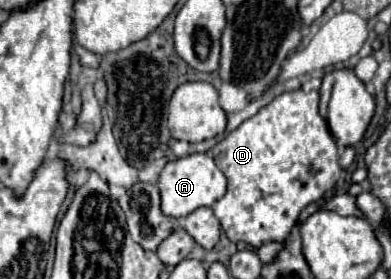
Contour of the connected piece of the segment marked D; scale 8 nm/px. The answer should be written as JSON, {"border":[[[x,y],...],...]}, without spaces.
{"border":[[[286,92],[274,98],[268,106],[264,106],[256,116],[242,122],[236,130],[232,130],[222,142],[218,142],[214,148],[214,162],[222,170],[222,174],[228,180],[228,192],[212,206],[216,218],[222,224],[224,234],[232,242],[246,242],[254,248],[266,244],[266,242],[282,242],[288,234],[294,222],[298,220],[300,212],[312,204],[324,198],[326,192],[330,192],[340,178],[340,164],[338,164],[338,146],[334,136],[330,134],[330,128],[326,126],[326,120],[318,114],[318,92]]]}

